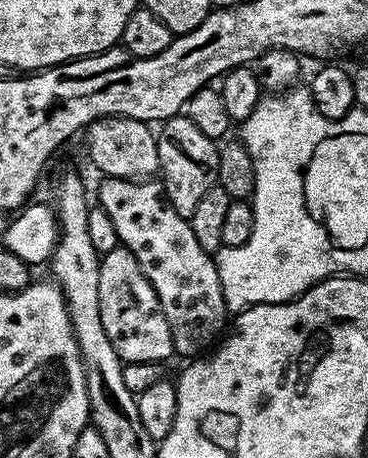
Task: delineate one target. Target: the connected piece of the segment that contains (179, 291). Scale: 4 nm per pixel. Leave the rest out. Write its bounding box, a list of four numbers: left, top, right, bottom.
[98,177,230,360]

